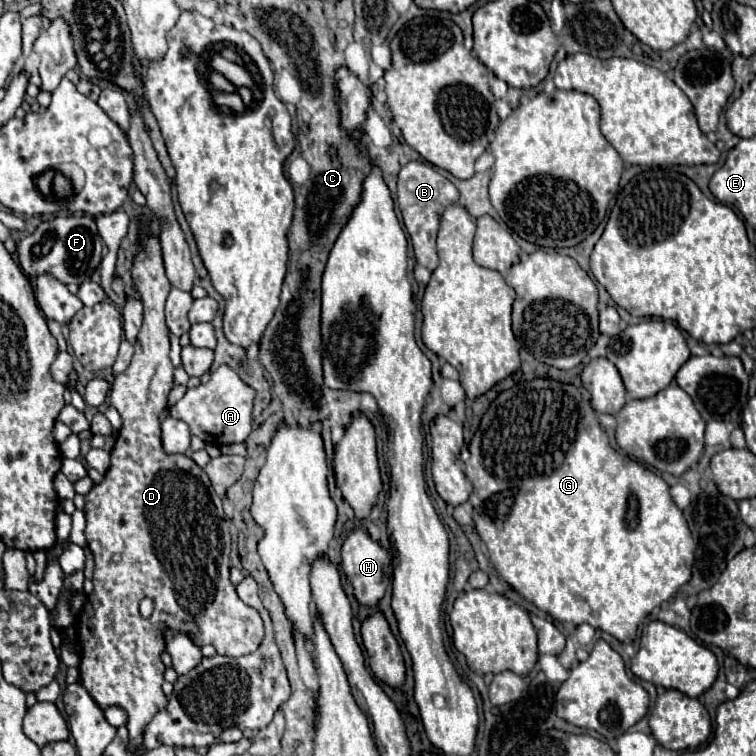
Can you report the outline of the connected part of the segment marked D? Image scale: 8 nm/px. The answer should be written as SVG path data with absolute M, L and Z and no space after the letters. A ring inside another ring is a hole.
M141 232L139 236L139 246L141 250L137 252L135 260L133 260L133 270L131 270L131 276L133 276L133 282L135 282L135 288L137 292L141 294L141 300L143 300L143 326L137 334L137 342L135 342L135 354L133 354L133 360L131 364L127 366L125 372L121 372L115 382L113 382L113 388L111 388L111 406L117 408L117 412L121 414L123 418L123 426L119 430L119 436L117 436L117 442L115 442L115 448L111 452L111 468L107 470L103 482L95 484L89 494L85 496L85 518L87 518L87 526L85 526L85 536L87 536L87 544L93 552L93 558L95 558L95 574L93 574L93 592L87 594L85 598L85 604L83 604L83 612L79 612L75 616L75 630L77 630L77 640L81 644L81 664L79 664L79 682L81 686L93 696L93 700L105 710L107 706L121 706L127 710L129 714L129 722L127 722L127 728L129 728L129 736L131 736L131 746L137 746L141 744L141 734L143 734L143 728L147 726L147 722L167 706L167 696L163 694L161 690L161 682L163 682L163 672L165 672L165 666L159 658L159 654L163 652L163 642L159 638L159 630L163 630L165 626L171 626L175 630L181 630L181 632L193 632L195 638L193 642L199 646L199 644L213 644L217 654L223 654L223 656L243 656L243 654L249 654L253 650L259 648L261 640L263 640L263 620L259 616L259 612L255 608L249 608L245 602L241 602L241 598L237 596L235 592L235 586L229 582L229 552L231 552L231 536L229 536L229 520L225 520L225 512L223 512L223 506L221 506L221 498L217 494L213 494L213 486L207 478L207 474L203 472L203 468L199 468L189 456L185 454L171 454L167 456L163 450L161 450L161 426L159 426L159 414L165 410L165 404L167 404L167 394L169 390L173 388L173 364L169 360L169 328L165 324L165 314L163 314L163 308L165 308L165 298L171 290L171 284L165 276L165 270L163 270L163 260L161 260L161 246L159 246L159 240L151 234L145 234ZM143 598L151 598L155 608L153 608L153 616L151 618L143 618L139 614L139 604Z

